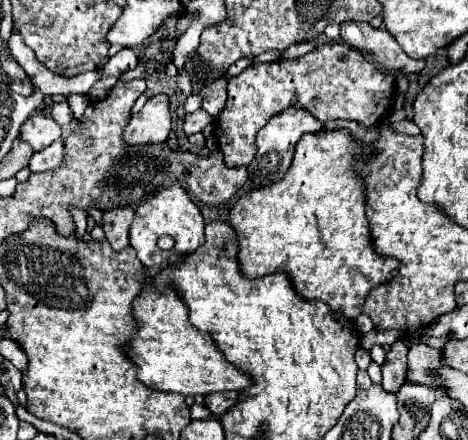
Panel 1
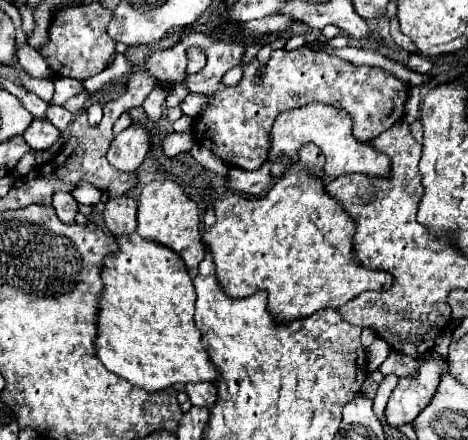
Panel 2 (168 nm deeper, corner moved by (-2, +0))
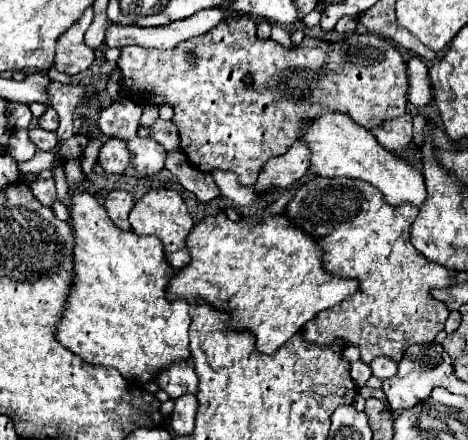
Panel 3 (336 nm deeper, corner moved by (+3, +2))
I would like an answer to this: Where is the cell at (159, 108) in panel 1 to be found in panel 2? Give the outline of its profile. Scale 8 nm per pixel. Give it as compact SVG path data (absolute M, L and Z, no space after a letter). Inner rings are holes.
M141 123L129 125L113 139L107 151L109 163L119 171L135 171L147 157L151 149L151 139L153 133L147 129L147 125Z

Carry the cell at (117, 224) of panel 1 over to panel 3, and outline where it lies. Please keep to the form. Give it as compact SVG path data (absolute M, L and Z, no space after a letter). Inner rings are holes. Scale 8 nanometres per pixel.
M110 191L108 197L104 199L104 207L110 215L110 219L120 227L120 229L130 229L128 215L134 207L134 197L128 191Z

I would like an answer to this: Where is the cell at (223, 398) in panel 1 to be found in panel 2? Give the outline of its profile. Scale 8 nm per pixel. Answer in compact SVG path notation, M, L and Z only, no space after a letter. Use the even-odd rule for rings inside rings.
M213 383L187 385L187 395L189 395L191 403L197 405L197 407L211 409L217 403L217 387Z

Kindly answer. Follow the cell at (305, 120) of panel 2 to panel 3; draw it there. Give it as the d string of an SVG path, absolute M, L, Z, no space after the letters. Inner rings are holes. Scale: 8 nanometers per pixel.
M326 113L324 117L312 121L304 135L304 141L308 141L308 147L312 149L312 165L310 169L314 175L322 177L352 177L372 183L388 201L388 205L402 205L410 203L414 207L422 207L426 199L426 185L422 171L406 163L404 159L396 157L396 153L390 153L384 149L368 129L362 125L356 125L350 117L344 117L340 113Z

